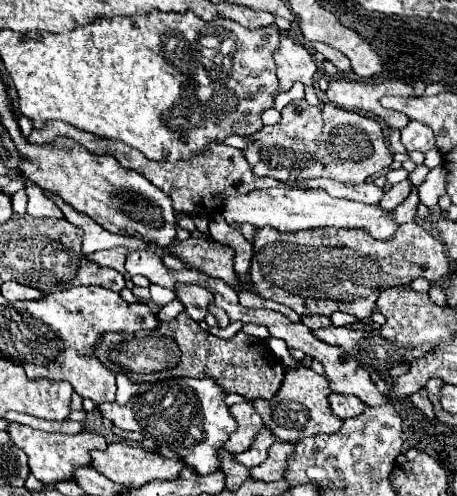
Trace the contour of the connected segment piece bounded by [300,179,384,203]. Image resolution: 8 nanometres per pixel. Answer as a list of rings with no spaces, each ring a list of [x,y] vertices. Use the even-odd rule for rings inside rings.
[[[308,179],[308,183],[300,183],[302,187],[322,187],[334,197],[344,197],[344,199],[354,199],[362,203],[378,203],[382,199],[382,189],[374,183],[360,183],[360,185],[344,185],[338,181],[330,179]]]

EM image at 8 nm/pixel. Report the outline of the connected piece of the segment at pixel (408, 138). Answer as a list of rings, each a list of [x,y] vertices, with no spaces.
[[[410,121],[402,129],[402,143],[404,143],[404,147],[408,151],[416,149],[416,151],[422,151],[422,153],[430,151],[436,145],[432,129],[426,127],[426,125],[422,125],[422,123],[418,123],[418,121]]]

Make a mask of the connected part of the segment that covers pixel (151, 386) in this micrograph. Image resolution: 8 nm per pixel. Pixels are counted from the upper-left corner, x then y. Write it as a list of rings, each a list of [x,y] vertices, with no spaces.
[[[170,377],[156,383],[140,383],[138,391],[128,399],[126,405],[102,403],[98,409],[102,417],[108,417],[116,427],[126,431],[138,431],[146,439],[158,445],[170,447],[186,465],[194,467],[200,475],[208,475],[220,469],[218,451],[238,429],[226,405],[226,389],[212,379],[192,377]]]

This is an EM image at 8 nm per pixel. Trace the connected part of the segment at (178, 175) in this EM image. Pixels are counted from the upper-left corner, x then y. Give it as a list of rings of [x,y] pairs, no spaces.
[[[62,121],[46,125],[44,129],[34,129],[32,135],[28,137],[28,143],[46,145],[46,143],[54,143],[56,137],[68,137],[68,139],[76,141],[78,145],[86,147],[88,151],[92,151],[96,155],[116,155],[120,165],[124,165],[126,169],[142,173],[158,189],[162,189],[172,199],[174,209],[178,213],[192,213],[192,215],[208,215],[210,213],[210,215],[214,215],[214,213],[222,213],[224,203],[226,203],[228,197],[248,195],[252,189],[270,189],[270,187],[290,189],[290,185],[280,183],[276,179],[254,175],[252,167],[248,165],[248,161],[246,161],[246,157],[242,153],[242,149],[228,147],[228,145],[212,145],[212,149],[208,149],[208,153],[202,153],[200,157],[196,157],[196,161],[176,161],[176,163],[150,161],[138,149],[132,149],[130,145],[124,145],[122,141],[96,137],[96,135],[84,133],[84,131],[80,131],[80,129],[72,127],[72,125],[64,125]]]

